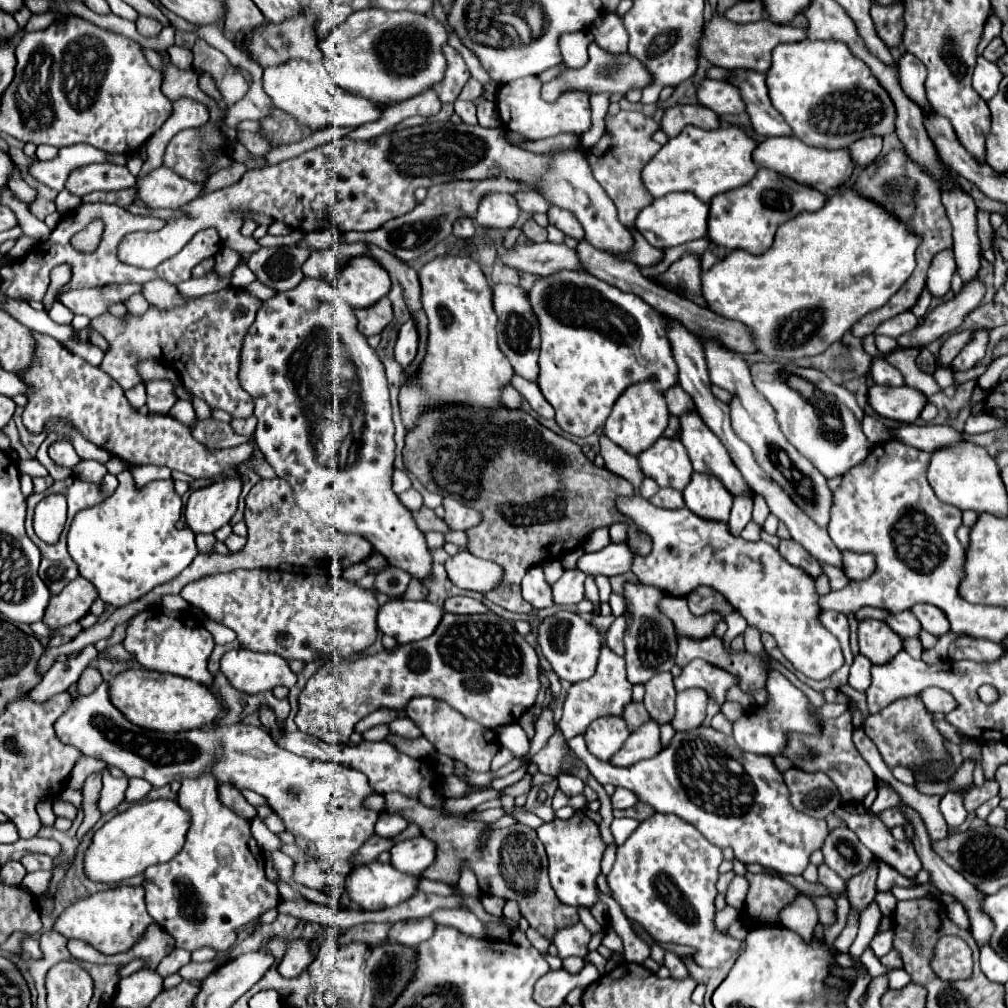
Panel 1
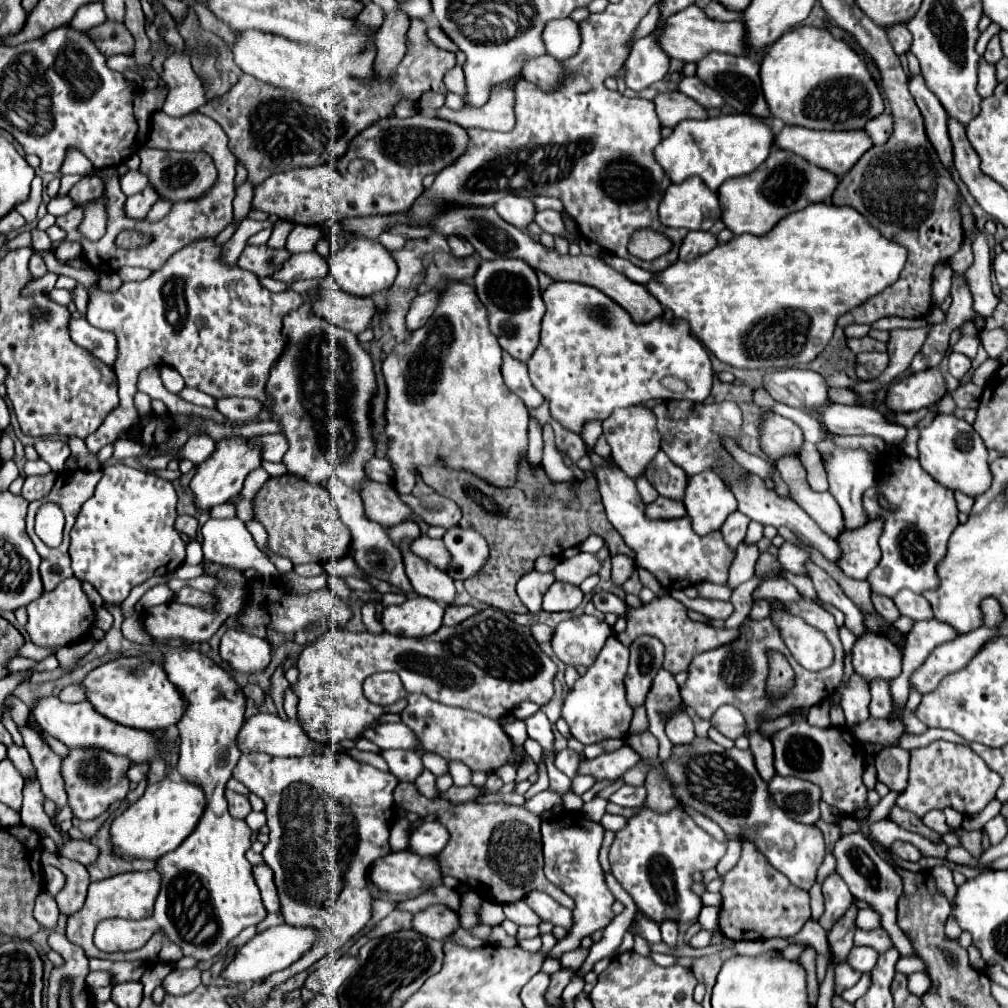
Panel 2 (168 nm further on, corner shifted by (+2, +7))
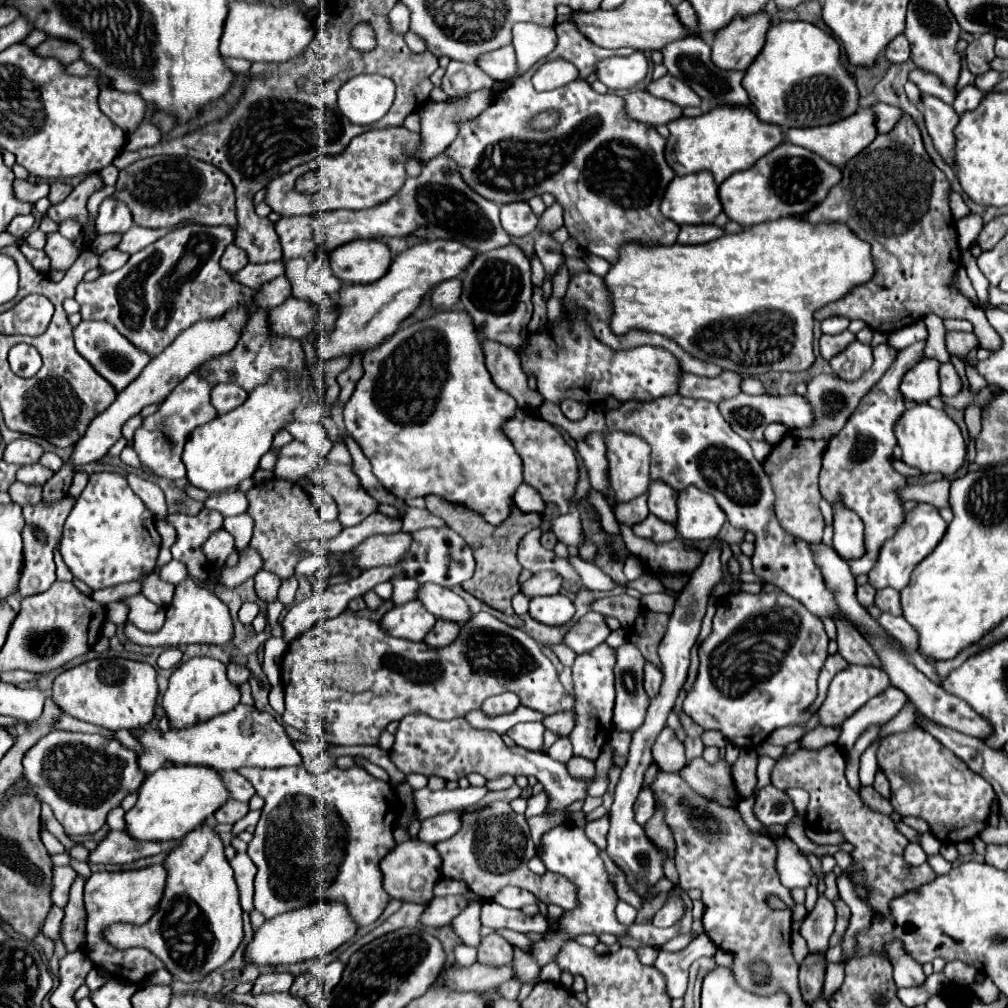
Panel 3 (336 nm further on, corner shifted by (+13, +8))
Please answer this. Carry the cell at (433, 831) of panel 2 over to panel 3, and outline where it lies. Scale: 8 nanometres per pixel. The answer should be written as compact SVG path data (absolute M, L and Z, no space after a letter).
M446 811L446 813L424 819L418 839L426 841L426 843L434 843L434 845L444 839L450 839L460 829L462 815L464 815L464 811Z

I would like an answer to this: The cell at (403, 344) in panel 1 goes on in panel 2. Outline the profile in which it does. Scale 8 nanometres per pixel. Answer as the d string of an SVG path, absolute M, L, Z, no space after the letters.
M431 290L431 292L425 292L425 294L419 294L413 298L411 302L411 308L407 312L407 332L415 332L417 328L421 328L427 318L433 314L435 310L435 298L439 296L439 290Z

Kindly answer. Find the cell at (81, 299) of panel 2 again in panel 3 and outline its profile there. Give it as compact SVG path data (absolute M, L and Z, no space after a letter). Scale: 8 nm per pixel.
M50 233L48 241L46 241L46 249L52 261L52 269L70 269L70 265L76 261L76 257L80 255L80 249L76 249L72 245L72 241L68 241L66 237L62 237L60 233Z

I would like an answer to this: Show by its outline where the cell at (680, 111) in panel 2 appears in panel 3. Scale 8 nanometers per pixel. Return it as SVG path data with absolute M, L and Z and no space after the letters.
M632 91L624 97L624 111L630 119L636 119L644 125L666 125L682 115L682 109L664 99L656 99L646 91Z

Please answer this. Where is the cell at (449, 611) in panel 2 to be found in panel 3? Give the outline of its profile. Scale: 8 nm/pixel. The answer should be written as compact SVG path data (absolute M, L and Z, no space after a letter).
M442 619L436 621L436 627L432 629L432 633L426 635L424 643L428 647L446 647L450 643L454 643L454 639L458 637L458 627L452 627L452 623L442 623Z

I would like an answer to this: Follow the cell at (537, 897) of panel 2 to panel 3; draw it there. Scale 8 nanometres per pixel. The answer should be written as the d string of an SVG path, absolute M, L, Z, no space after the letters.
M504 887L504 889L500 889L496 893L494 901L498 905L506 907L506 909L522 909L528 903L538 903L538 899L532 893L520 889L520 887Z

